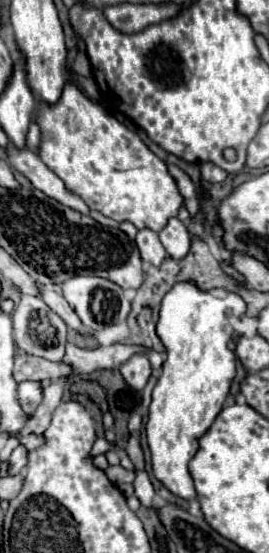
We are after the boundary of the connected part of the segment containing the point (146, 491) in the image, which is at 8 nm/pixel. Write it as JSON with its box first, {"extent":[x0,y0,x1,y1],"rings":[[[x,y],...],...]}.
{"extent":[133,471,155,507],"rings":[[[135,471],[135,481],[133,481],[133,485],[135,485],[135,495],[139,497],[141,505],[143,505],[143,507],[149,507],[149,505],[153,503],[153,495],[155,495],[153,485],[151,485],[151,481],[149,481],[149,475],[147,475],[145,471]]]}

